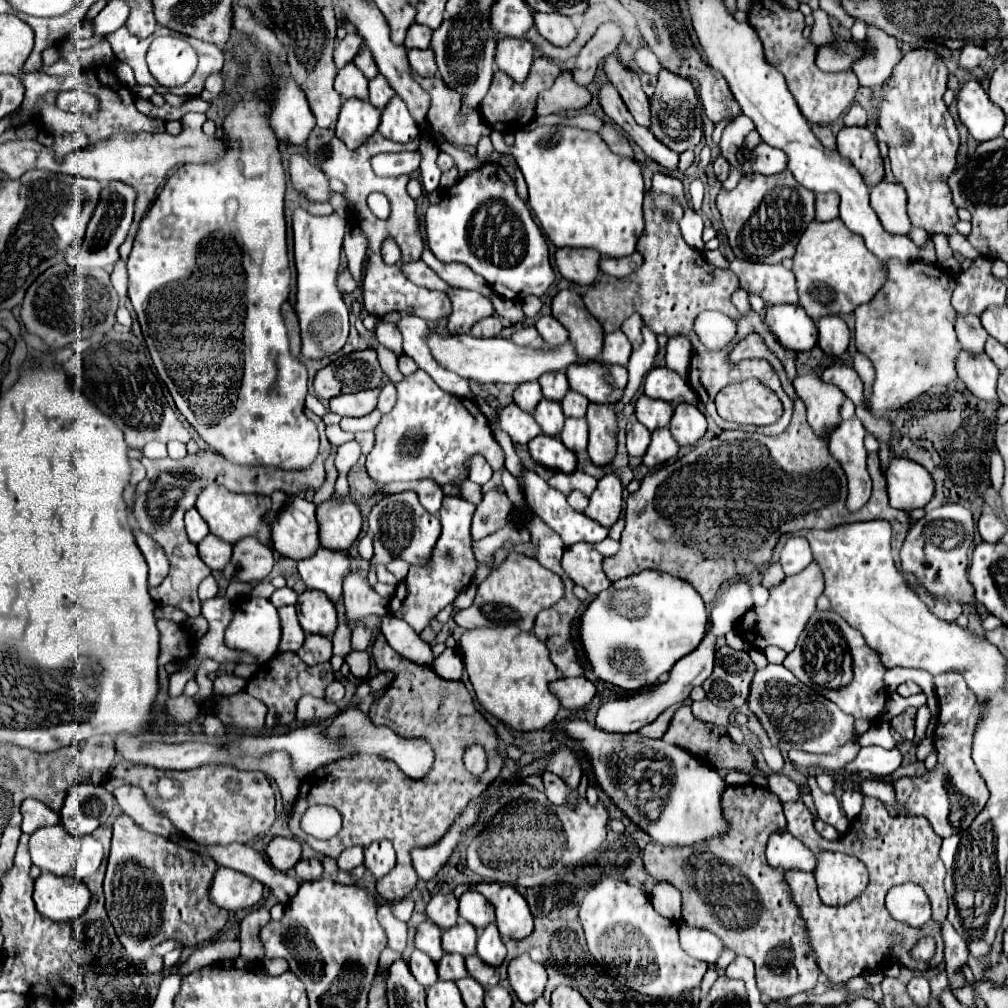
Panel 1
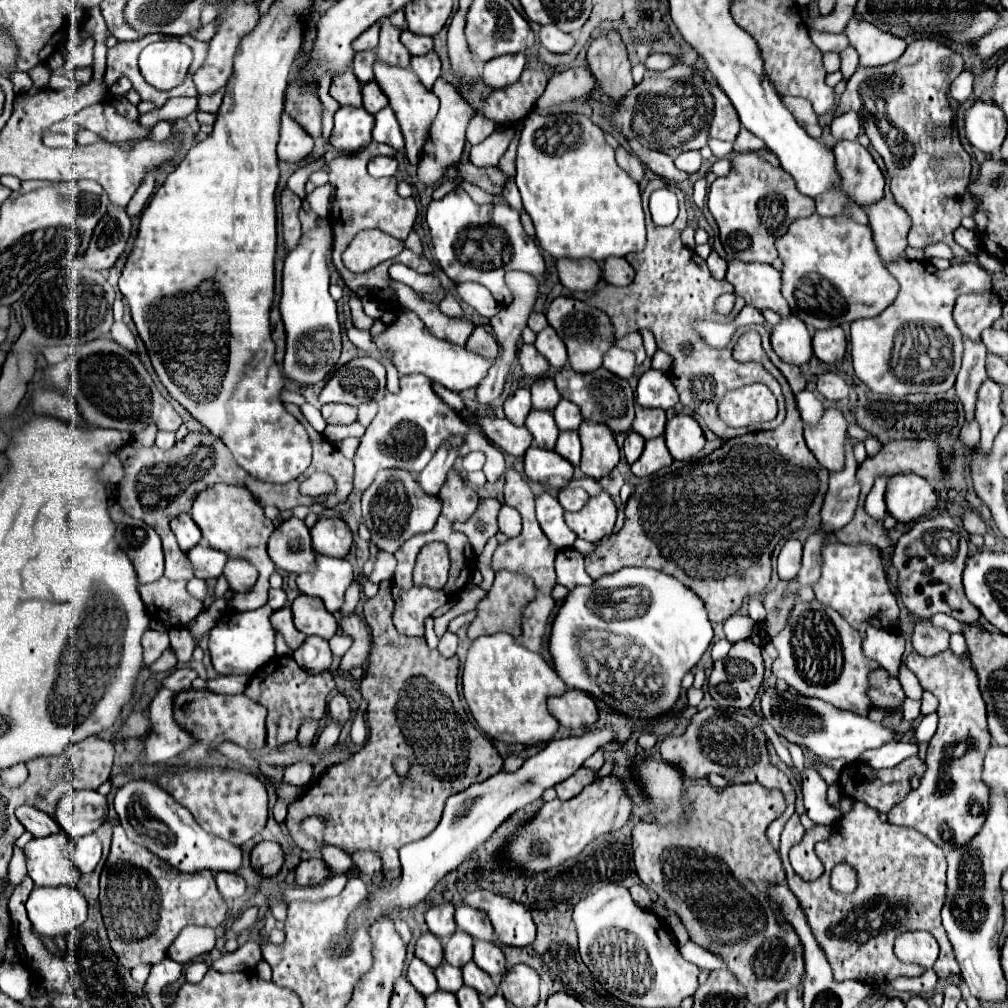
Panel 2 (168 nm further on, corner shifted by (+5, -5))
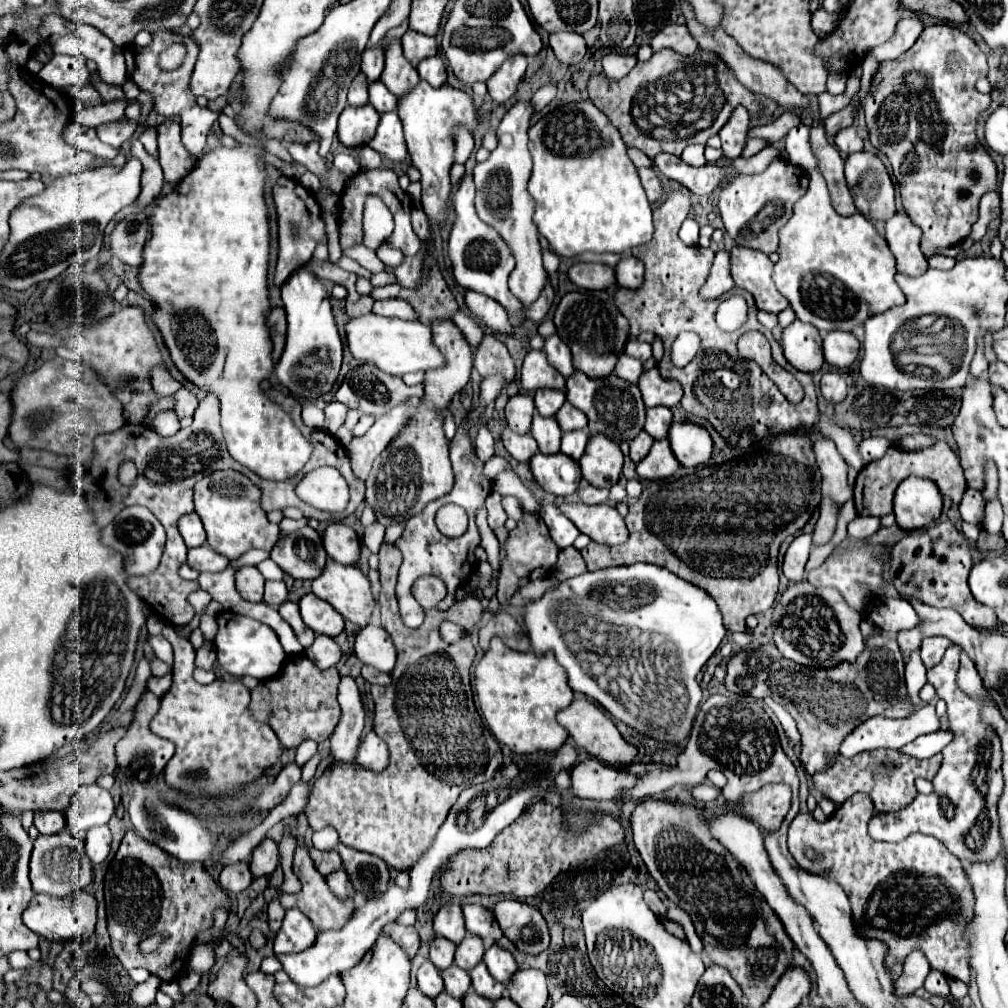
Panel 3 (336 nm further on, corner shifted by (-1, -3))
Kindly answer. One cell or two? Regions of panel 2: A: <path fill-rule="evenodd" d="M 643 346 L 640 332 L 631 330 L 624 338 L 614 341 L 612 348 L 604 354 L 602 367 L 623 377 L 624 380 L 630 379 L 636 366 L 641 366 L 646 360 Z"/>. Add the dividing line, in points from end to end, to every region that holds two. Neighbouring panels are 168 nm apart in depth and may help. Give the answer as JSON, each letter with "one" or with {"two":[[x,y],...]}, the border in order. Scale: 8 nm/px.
{"A":{"two":[[614,345],[630,351],[635,357],[636,365]]}}

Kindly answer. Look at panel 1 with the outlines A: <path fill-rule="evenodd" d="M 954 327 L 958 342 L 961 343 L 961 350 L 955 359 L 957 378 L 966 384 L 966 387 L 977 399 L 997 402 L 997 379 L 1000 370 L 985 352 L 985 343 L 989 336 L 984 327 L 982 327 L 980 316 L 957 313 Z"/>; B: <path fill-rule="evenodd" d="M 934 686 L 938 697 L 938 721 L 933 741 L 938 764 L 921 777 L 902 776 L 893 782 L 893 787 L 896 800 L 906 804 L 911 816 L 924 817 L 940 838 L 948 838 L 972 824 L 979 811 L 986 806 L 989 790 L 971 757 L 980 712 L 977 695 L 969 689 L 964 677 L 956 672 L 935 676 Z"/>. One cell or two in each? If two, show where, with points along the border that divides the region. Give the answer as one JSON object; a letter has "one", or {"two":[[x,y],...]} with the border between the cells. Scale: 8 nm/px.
{"A":{"two":[[961,349],[964,348],[973,353],[984,350]]},"B":"one"}

